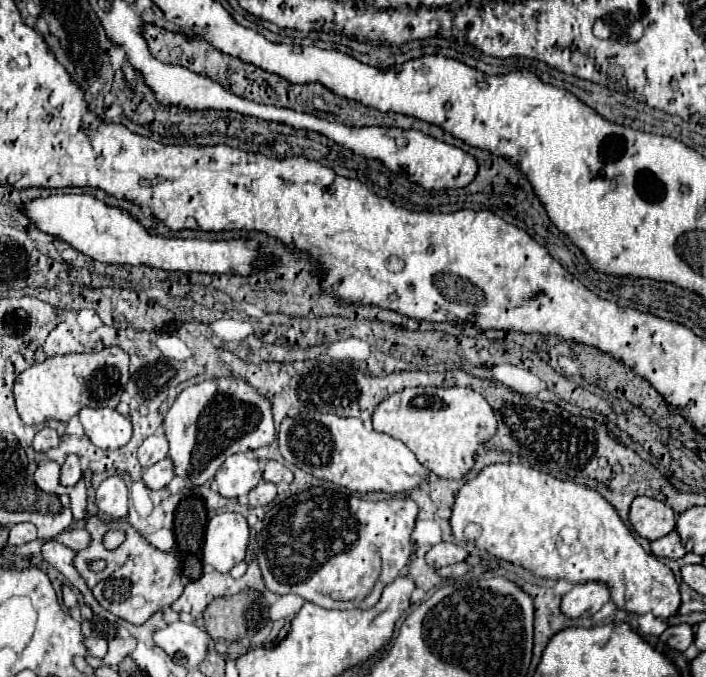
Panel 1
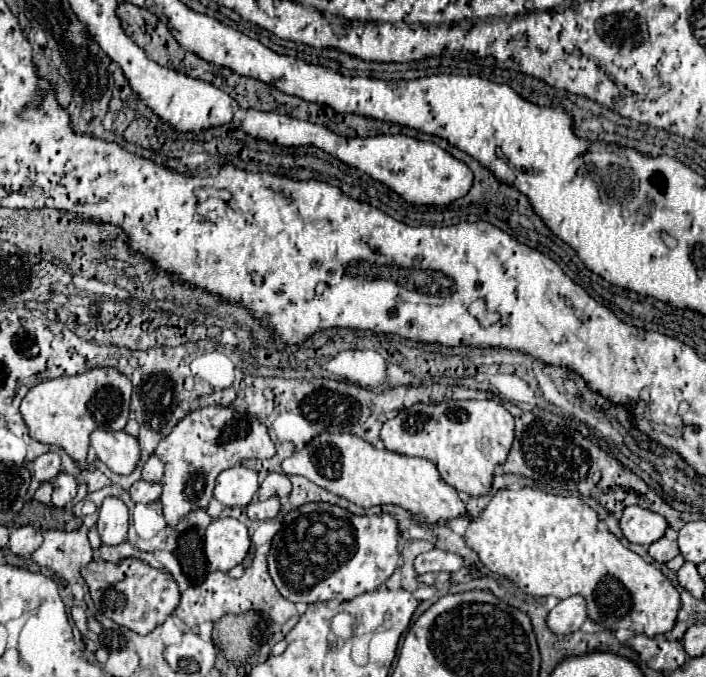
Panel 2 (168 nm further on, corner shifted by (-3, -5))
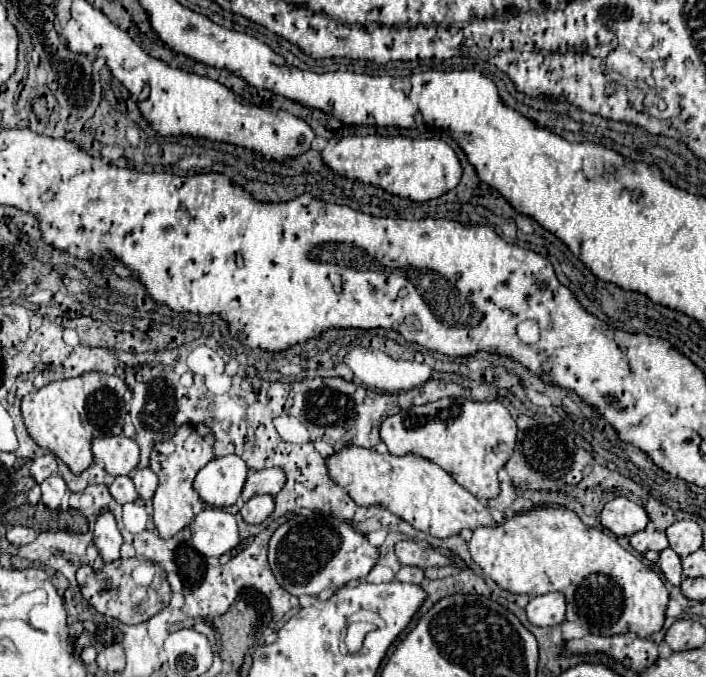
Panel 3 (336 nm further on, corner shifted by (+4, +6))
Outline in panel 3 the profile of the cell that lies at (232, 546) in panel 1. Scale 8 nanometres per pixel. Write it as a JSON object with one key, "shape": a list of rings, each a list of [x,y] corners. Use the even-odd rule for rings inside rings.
{"shape":[[[219,507],[203,509],[193,525],[193,547],[205,557],[221,557],[239,543],[235,517]]]}

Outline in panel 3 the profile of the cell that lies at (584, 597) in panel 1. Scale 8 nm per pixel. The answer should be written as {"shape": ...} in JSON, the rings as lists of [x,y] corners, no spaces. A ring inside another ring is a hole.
{"shape":[[[547,593],[531,597],[525,607],[527,619],[535,627],[551,627],[565,621],[565,597],[563,593]]]}

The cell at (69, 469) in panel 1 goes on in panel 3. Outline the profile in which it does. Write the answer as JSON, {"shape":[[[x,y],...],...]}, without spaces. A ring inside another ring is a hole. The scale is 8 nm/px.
{"shape":[[[59,473],[51,475],[47,481],[41,483],[41,491],[43,491],[43,497],[41,501],[49,507],[49,509],[59,509],[65,493],[67,493],[67,485],[63,481],[63,477]]]}

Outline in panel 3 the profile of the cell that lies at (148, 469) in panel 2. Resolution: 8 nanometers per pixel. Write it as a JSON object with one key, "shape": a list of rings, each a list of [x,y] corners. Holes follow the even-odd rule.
{"shape":[[[149,467],[137,469],[133,475],[133,483],[135,483],[135,489],[141,499],[151,499],[157,489],[157,477],[155,477],[155,473],[151,473]]]}

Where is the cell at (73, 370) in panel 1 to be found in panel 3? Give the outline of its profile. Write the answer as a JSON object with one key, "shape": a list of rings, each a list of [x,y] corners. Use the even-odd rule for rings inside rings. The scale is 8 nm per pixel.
{"shape":[[[85,373],[83,377],[73,377],[65,381],[53,381],[35,393],[29,393],[23,397],[21,411],[25,419],[25,427],[31,435],[31,439],[41,447],[57,455],[75,475],[83,473],[93,463],[91,453],[91,441],[93,437],[111,437],[111,435],[123,435],[123,421],[125,421],[125,401],[123,395],[127,391],[127,385],[123,379],[107,373]]]}

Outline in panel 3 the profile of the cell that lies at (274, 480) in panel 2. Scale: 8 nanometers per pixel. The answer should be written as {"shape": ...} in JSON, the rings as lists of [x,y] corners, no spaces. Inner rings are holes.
{"shape":[[[261,469],[249,473],[243,487],[243,501],[249,501],[255,495],[277,495],[283,487],[283,471],[281,469]]]}

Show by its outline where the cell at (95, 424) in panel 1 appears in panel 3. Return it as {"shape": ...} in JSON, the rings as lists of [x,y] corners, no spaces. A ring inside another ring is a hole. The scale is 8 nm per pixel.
{"shape":[[[105,437],[93,441],[95,461],[103,463],[103,469],[113,475],[131,475],[139,465],[139,445],[129,437]]]}

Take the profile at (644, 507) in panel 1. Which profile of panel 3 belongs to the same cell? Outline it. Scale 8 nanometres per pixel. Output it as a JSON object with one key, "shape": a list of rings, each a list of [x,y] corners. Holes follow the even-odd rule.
{"shape":[[[617,497],[605,503],[605,507],[599,513],[599,521],[611,533],[625,537],[631,537],[633,533],[645,529],[645,525],[649,523],[645,509],[625,497]]]}

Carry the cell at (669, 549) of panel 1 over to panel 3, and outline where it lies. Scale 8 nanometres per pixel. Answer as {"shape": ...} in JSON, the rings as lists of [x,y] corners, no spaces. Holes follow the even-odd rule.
{"shape":[[[645,529],[639,531],[639,533],[635,533],[635,535],[631,535],[629,537],[629,543],[639,553],[645,553],[649,549],[663,551],[663,549],[669,547],[665,533],[661,533],[661,531],[645,531]]]}

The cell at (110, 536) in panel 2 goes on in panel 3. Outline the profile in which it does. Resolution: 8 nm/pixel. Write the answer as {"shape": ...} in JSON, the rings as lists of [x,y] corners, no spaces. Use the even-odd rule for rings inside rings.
{"shape":[[[103,511],[95,525],[95,545],[97,545],[105,563],[119,559],[121,543],[123,543],[123,539],[115,525],[115,517],[109,511]]]}

